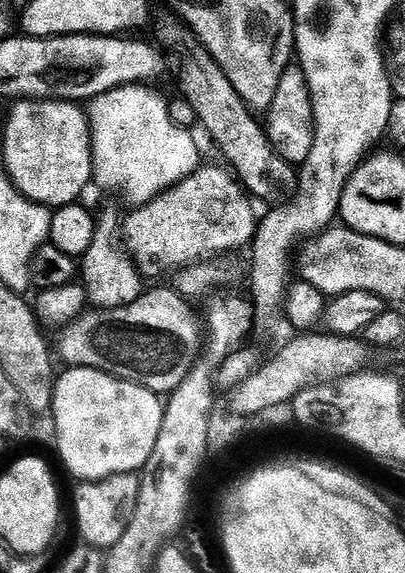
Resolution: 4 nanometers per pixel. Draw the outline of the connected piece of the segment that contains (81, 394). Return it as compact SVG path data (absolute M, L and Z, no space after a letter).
M65 367L55 377L53 390L52 419L55 421L54 440L60 451L60 460L64 468L80 482L105 480L127 472L139 473L144 463L152 460L155 443L158 442L164 420L165 405L157 393L151 392L129 380L119 380L116 376L107 376L96 368Z

